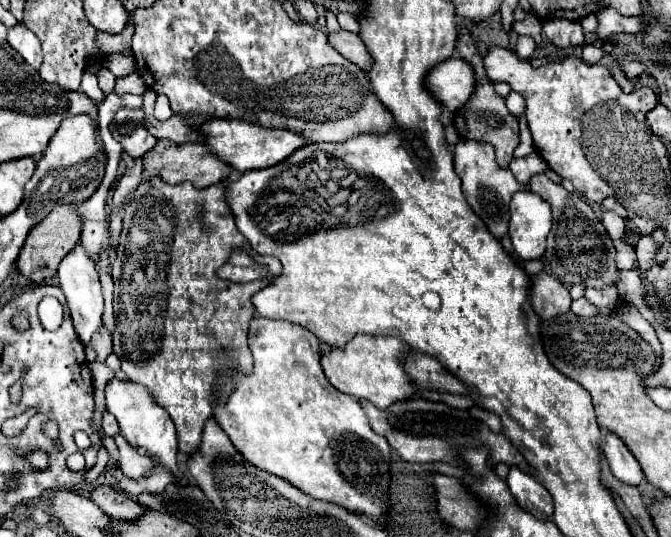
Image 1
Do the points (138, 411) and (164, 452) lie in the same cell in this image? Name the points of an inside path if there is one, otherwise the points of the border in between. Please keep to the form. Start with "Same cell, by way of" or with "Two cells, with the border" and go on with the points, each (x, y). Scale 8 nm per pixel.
Same cell, by way of (152, 429)

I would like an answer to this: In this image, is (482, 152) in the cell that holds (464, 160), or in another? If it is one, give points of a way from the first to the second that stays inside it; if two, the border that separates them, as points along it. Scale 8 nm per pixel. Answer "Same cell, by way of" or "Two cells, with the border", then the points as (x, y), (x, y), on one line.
Same cell, by way of (473, 153)

